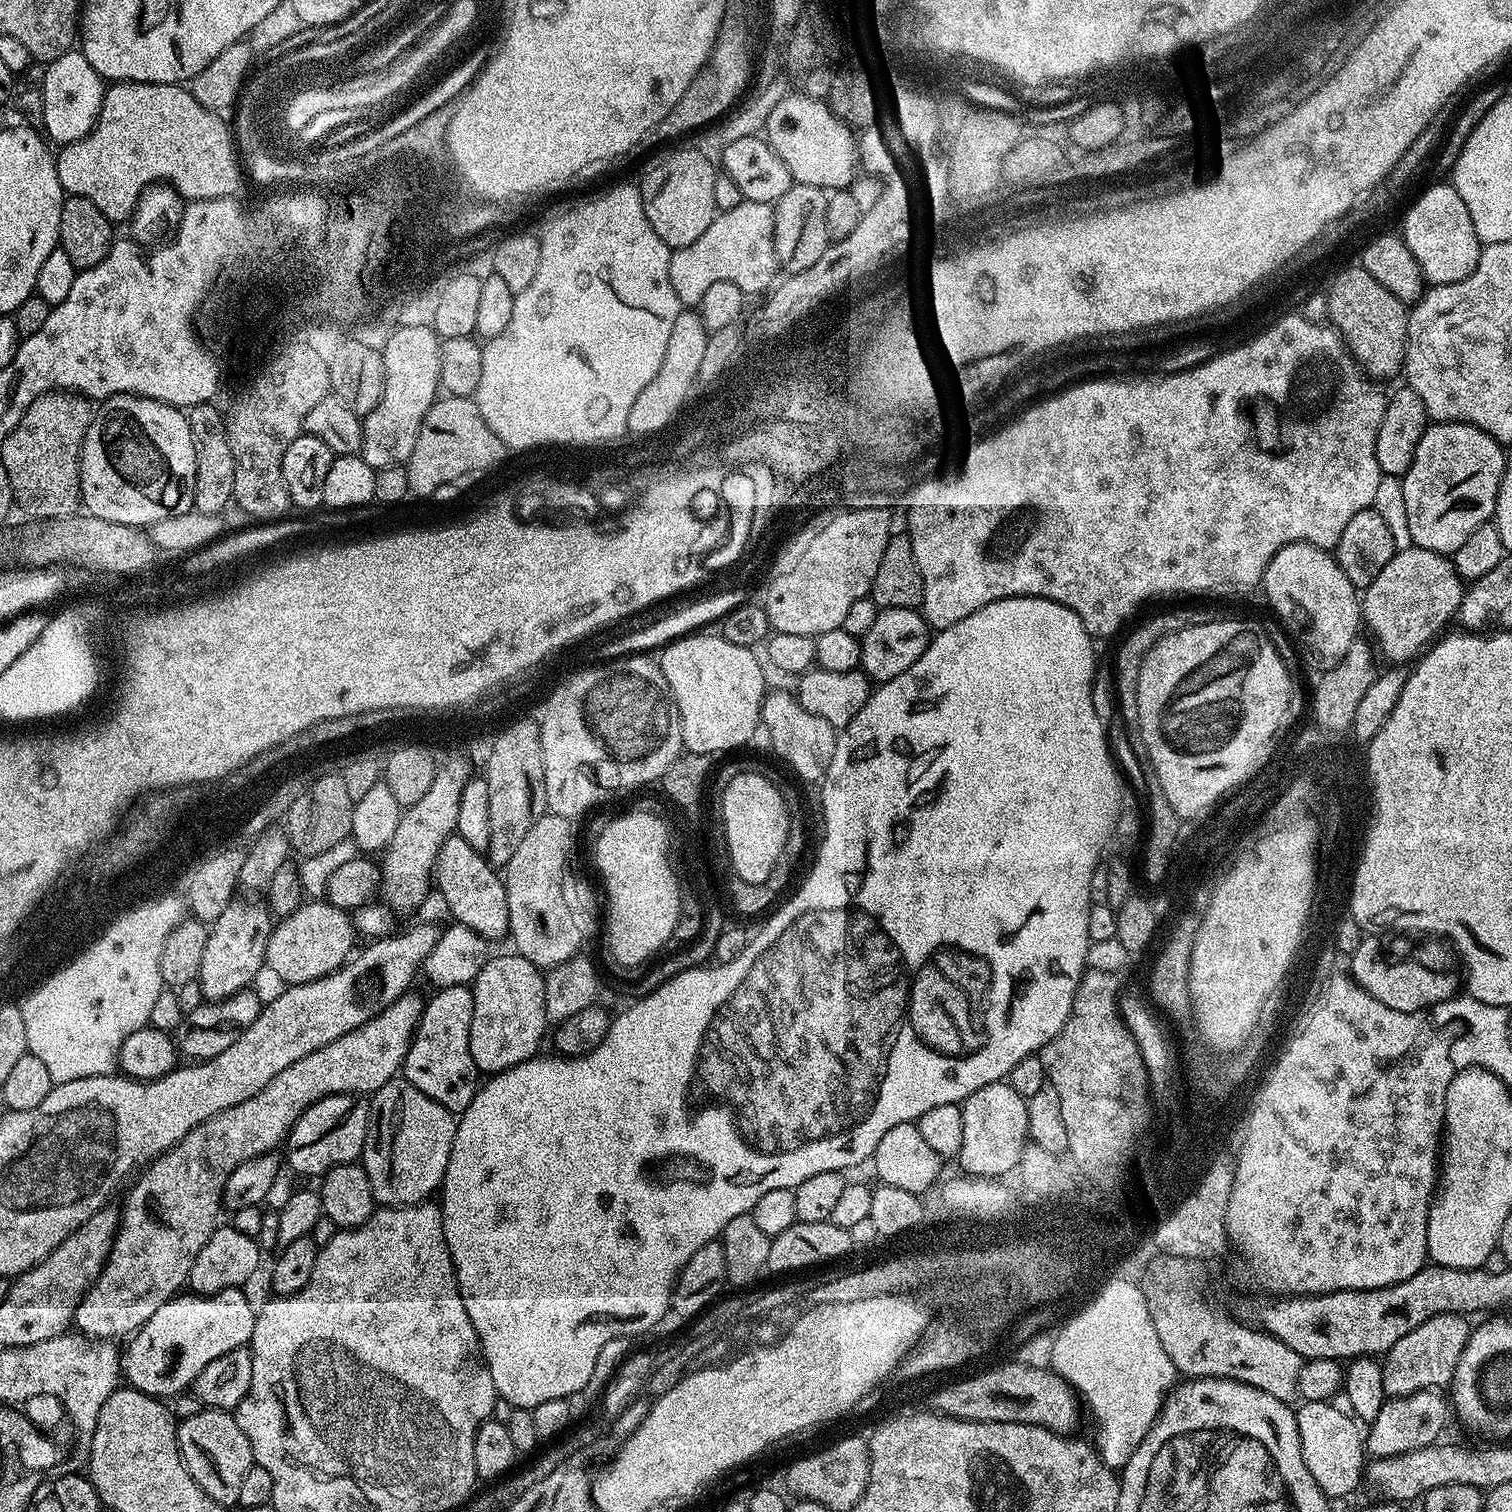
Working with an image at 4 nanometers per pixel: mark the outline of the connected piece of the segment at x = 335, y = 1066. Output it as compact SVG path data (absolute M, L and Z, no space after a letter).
M412 995L400 996L389 1008L373 1016L362 1027L350 1030L350 1034L342 1034L334 1042L306 1054L306 1058L286 1066L286 1070L282 1070L282 1074L274 1077L254 1098L214 1114L190 1130L190 1134L183 1136L170 1151L155 1157L143 1169L144 1173L139 1173L140 1181L129 1190L124 1200L120 1227L116 1229L116 1241L112 1243L104 1269L80 1302L78 1328L80 1324L79 1331L83 1335L109 1342L119 1341L119 1336L131 1337L148 1321L150 1314L158 1310L158 1306L172 1299L187 1285L198 1250L206 1246L218 1227L216 1215L222 1212L224 1187L230 1174L234 1174L242 1162L271 1153L279 1144L281 1147L287 1141L288 1132L296 1119L311 1104L333 1094L371 1094L386 1086L386 1082L397 1079L426 1003L425 997Z

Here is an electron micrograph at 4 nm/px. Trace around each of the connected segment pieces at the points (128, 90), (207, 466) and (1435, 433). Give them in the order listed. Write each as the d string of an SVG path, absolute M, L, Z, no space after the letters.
M109 83L104 90L102 110L90 134L78 142L63 145L55 153L58 182L68 196L86 197L113 222L127 221L144 188L161 182L171 185L185 201L235 197L240 188L242 165L237 160L237 149L228 145L223 120L222 115L200 105L188 88L179 84Z
M215 403L195 404L187 409L186 415L190 434L194 438L194 454L196 455L196 477L194 478L193 509L202 514L220 516L227 504L233 503L234 490L234 454L228 441L228 426L225 417L220 416Z
M1429 423L1418 442L1418 450L1414 450L1414 462L1410 462L1410 470L1401 479L1410 538L1415 547L1454 554L1458 546L1462 546L1462 542L1478 530L1478 526L1489 523L1495 517L1498 486L1502 482L1506 459L1504 452L1505 445L1473 424Z

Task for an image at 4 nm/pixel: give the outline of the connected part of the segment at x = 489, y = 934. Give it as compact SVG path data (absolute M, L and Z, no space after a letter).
M455 834L446 838L436 859L434 884L446 898L448 915L455 923L466 925L489 942L509 935L510 910L501 873L489 863L485 853L471 848L466 838Z

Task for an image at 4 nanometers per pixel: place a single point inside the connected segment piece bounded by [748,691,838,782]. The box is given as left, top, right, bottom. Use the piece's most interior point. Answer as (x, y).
(805, 742)

